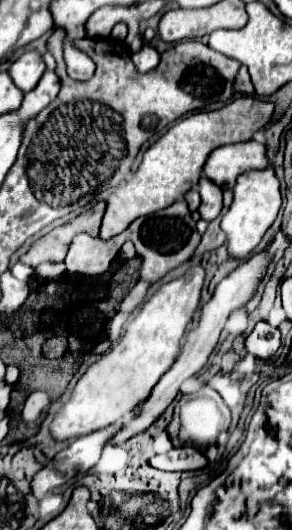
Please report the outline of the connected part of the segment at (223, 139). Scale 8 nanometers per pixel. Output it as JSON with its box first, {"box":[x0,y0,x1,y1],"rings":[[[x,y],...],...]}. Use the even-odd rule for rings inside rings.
{"box":[101,97,273,239],"rings":[[[239,97],[231,101],[229,105],[217,109],[217,111],[203,111],[185,117],[183,121],[175,123],[163,137],[159,137],[145,153],[139,169],[133,173],[133,177],[125,183],[121,183],[109,197],[107,207],[101,223],[101,239],[109,239],[129,223],[141,215],[151,215],[159,209],[169,207],[177,199],[183,197],[183,193],[189,187],[195,187],[201,179],[201,171],[205,165],[205,159],[213,149],[227,143],[247,141],[253,137],[253,133],[267,125],[273,113],[273,103],[261,101],[257,97]]]}

